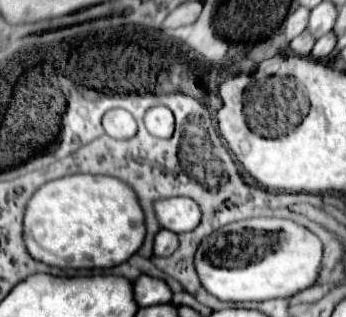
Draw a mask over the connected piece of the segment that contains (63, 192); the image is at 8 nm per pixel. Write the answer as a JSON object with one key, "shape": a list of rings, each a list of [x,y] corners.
{"shape":[[[69,175],[37,189],[25,211],[25,245],[33,259],[61,269],[109,269],[135,255],[145,239],[145,215],[133,189],[107,175]]]}

